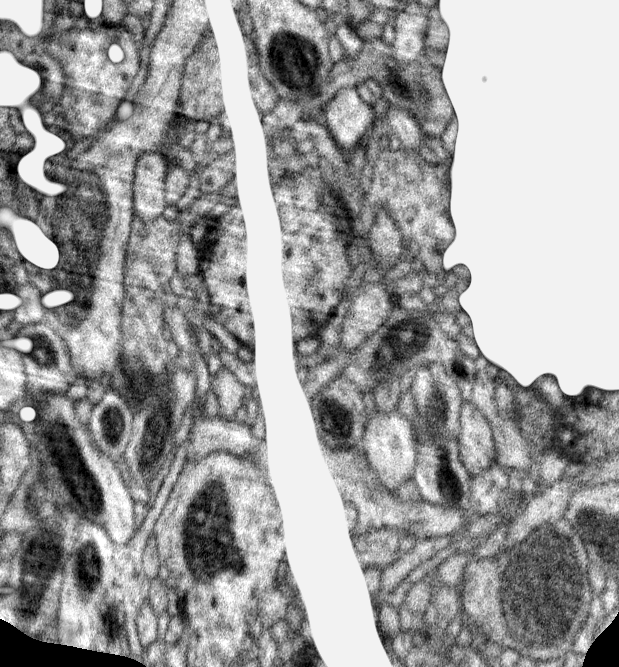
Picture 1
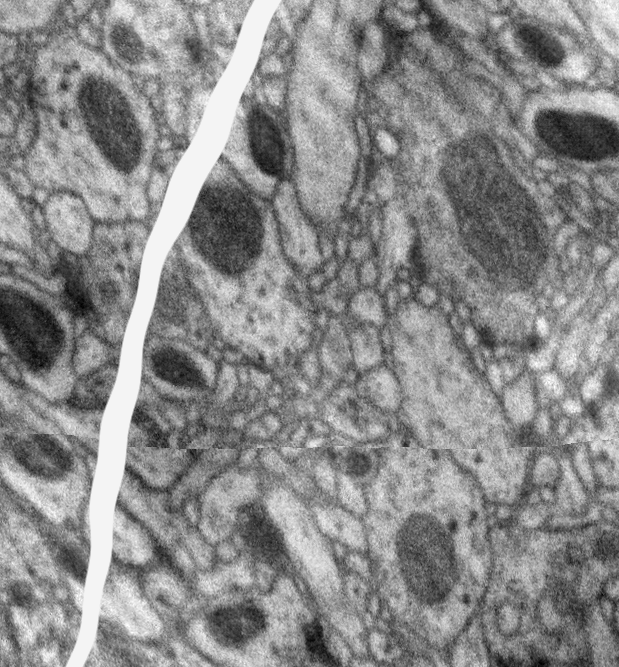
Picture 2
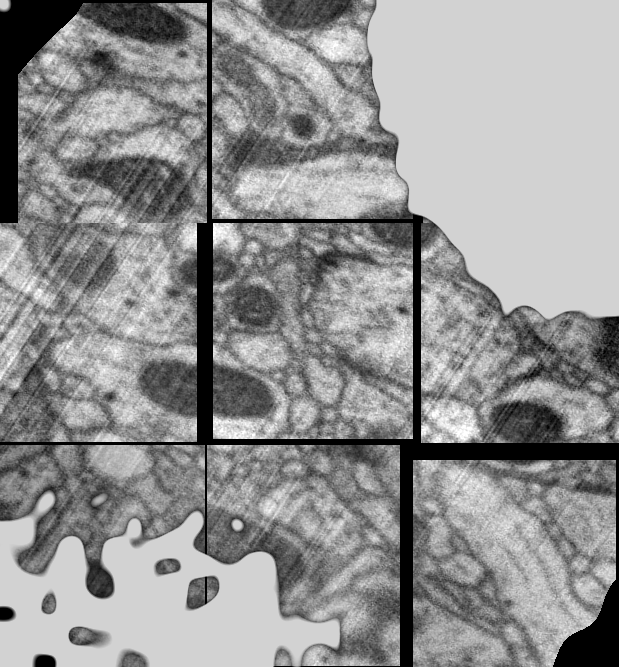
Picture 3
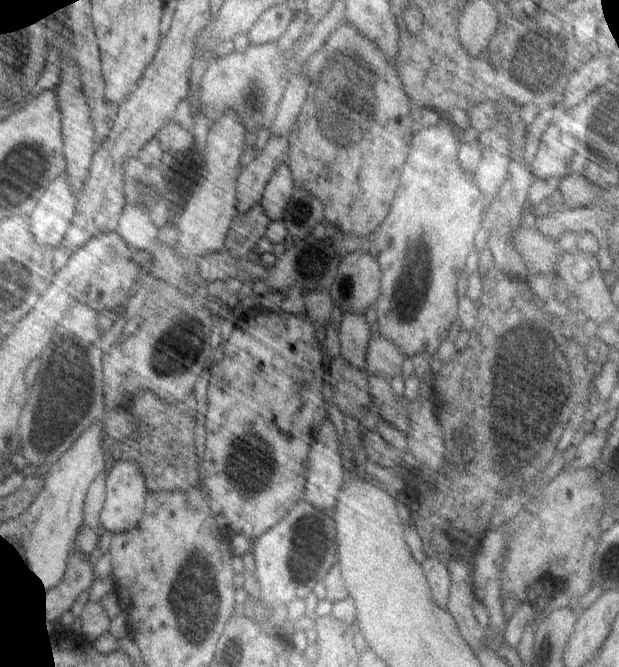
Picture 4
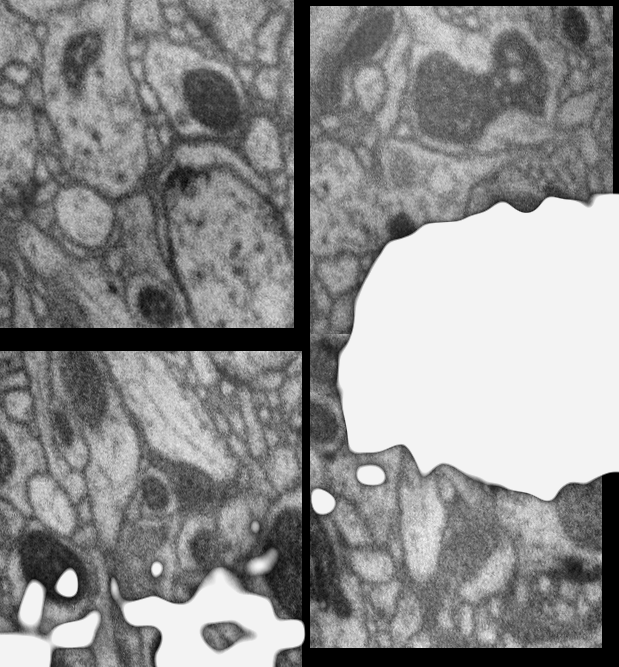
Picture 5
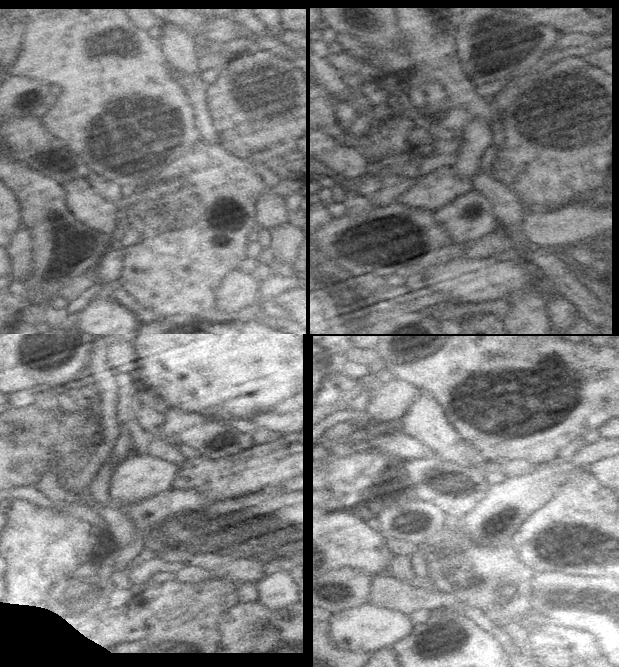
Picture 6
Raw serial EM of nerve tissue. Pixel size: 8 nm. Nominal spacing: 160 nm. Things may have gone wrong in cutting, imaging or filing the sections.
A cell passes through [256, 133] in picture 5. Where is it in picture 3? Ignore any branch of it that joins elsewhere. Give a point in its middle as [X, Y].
[458, 419]

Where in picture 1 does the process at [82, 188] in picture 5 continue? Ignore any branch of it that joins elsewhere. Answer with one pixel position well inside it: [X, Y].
[150, 173]

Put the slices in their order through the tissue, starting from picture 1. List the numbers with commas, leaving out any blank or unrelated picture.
1, 6, 5, 3, 4, 2

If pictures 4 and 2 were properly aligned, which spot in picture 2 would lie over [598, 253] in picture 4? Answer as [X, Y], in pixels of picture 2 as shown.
[608, 343]

